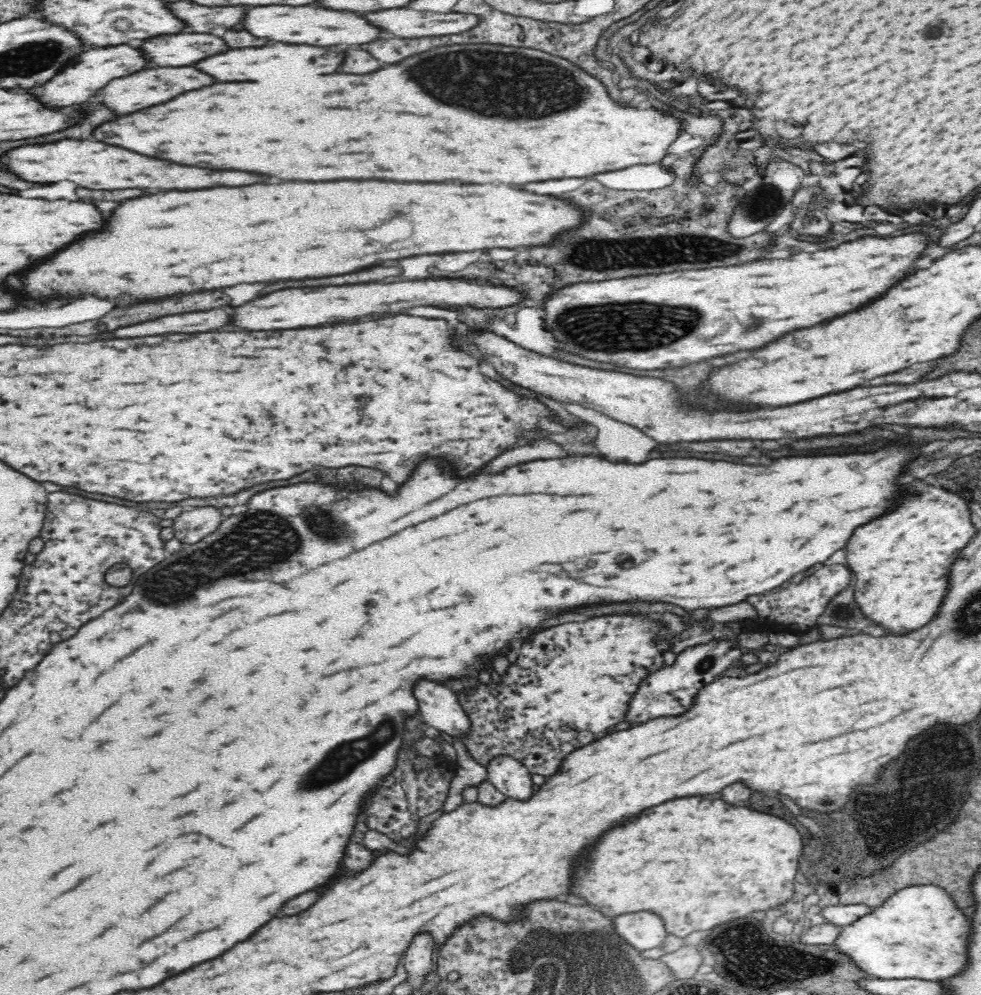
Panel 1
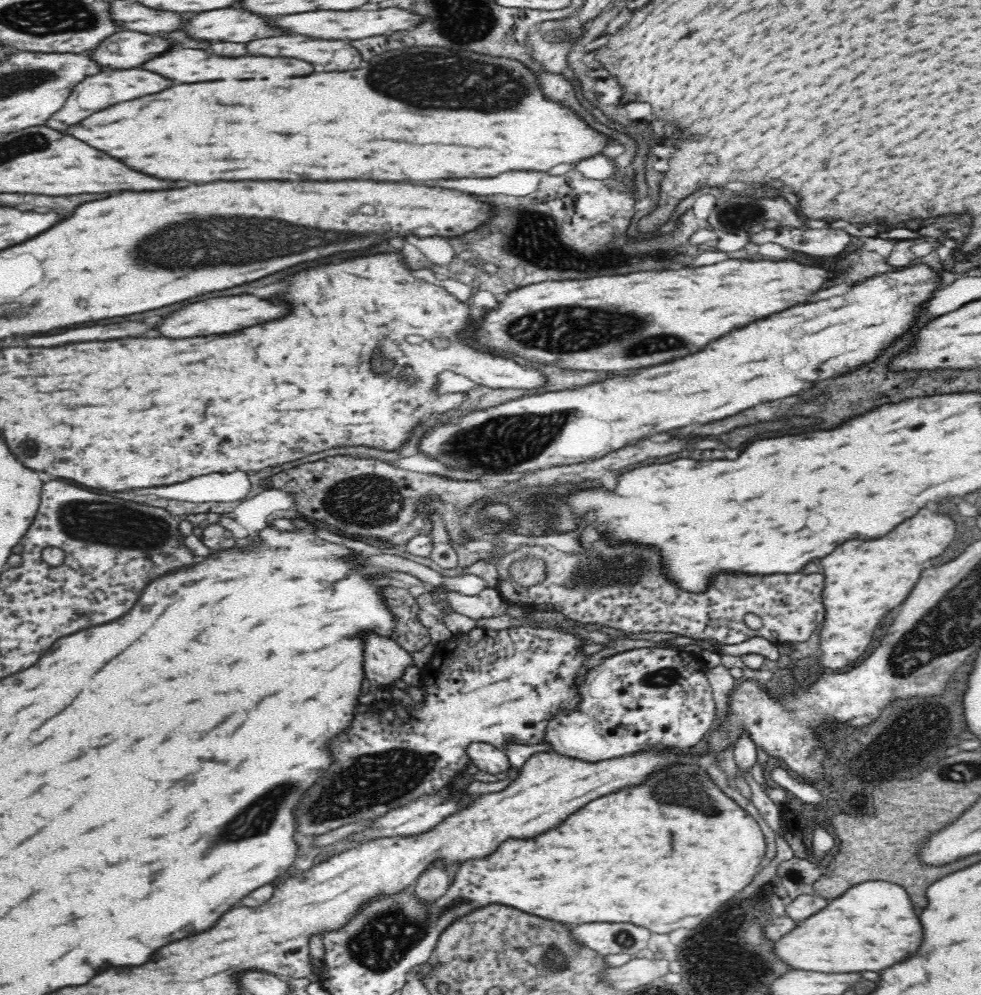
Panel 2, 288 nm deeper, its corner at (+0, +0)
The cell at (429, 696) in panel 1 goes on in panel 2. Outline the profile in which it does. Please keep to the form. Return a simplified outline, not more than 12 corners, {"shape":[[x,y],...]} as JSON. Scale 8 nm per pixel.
{"shape":[[372,630],[360,632],[362,668],[372,684],[400,680],[410,652]]}

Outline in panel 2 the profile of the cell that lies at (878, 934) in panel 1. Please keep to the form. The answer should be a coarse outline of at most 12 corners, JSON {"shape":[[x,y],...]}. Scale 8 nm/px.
{"shape":[[870,880],[774,942],[790,970],[884,970],[922,938],[906,892]]}

